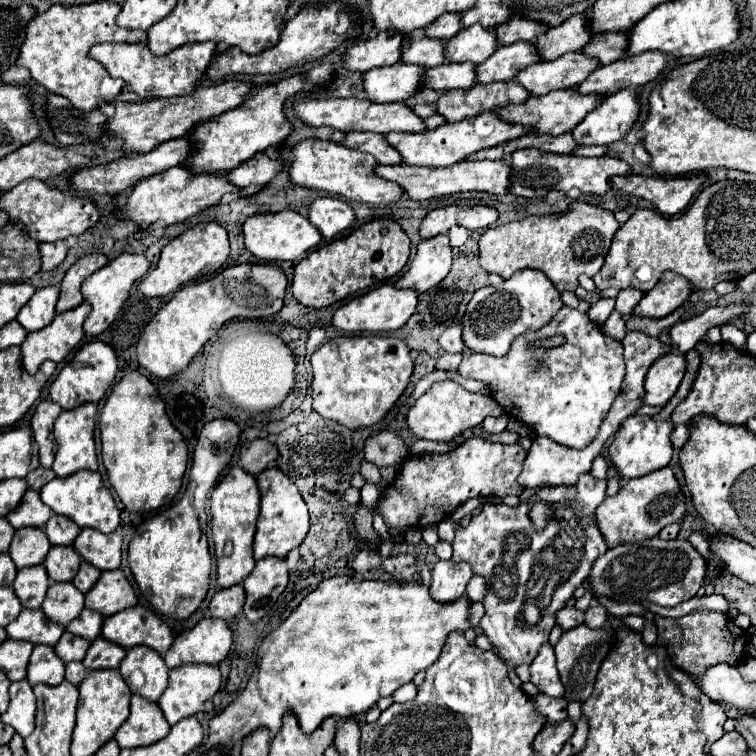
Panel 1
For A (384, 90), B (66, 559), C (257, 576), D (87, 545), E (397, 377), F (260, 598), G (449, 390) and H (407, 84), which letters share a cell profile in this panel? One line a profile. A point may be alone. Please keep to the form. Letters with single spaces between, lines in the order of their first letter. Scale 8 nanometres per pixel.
A H
B
C F
D
E
G

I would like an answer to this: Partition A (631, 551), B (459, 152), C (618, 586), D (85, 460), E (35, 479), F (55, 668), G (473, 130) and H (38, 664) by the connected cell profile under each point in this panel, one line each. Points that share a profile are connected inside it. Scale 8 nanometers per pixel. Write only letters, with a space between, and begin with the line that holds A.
A C
B G
D
E
F H

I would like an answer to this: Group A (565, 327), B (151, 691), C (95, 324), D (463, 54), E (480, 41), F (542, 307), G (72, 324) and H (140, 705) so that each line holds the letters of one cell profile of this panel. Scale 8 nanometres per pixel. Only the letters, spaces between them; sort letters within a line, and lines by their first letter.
A
B
C
D E
F
G
H

